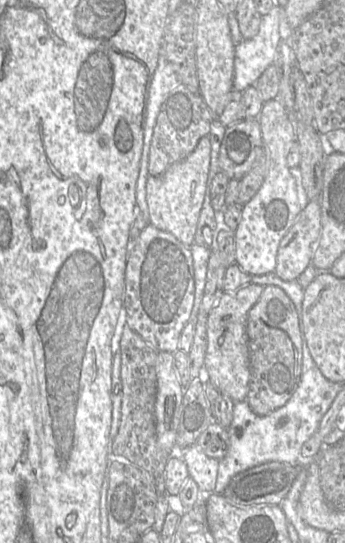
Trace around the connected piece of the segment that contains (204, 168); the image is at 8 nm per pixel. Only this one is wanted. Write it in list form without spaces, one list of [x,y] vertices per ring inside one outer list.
[[[201,138],[194,151],[184,160],[171,165],[162,175],[148,175],[146,201],[148,223],[174,235],[187,246],[194,244],[194,236],[205,197],[210,168],[210,140]]]

